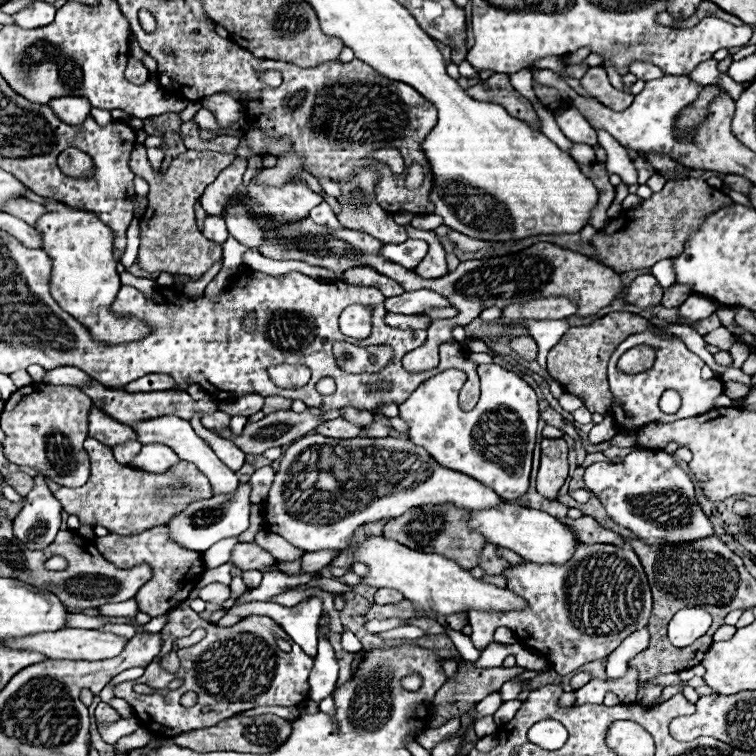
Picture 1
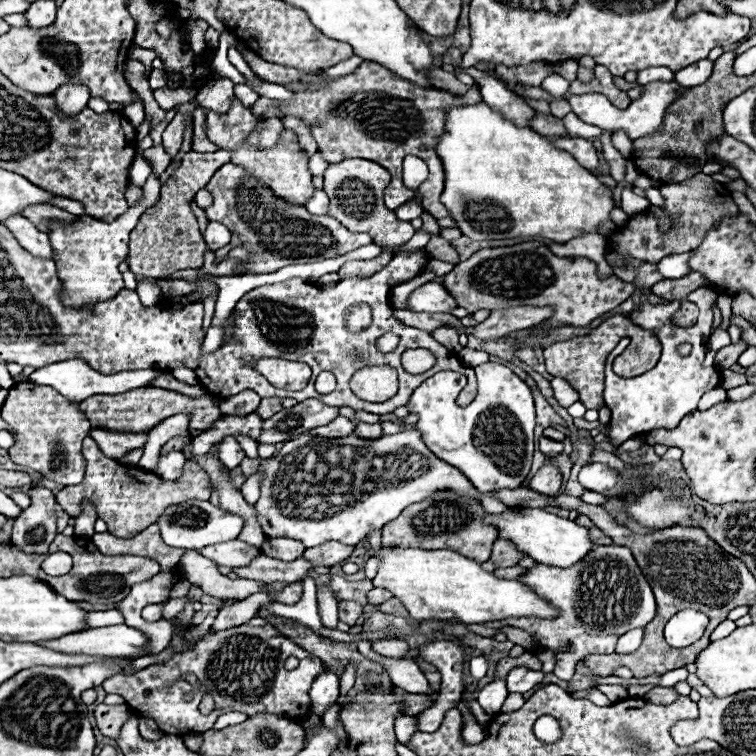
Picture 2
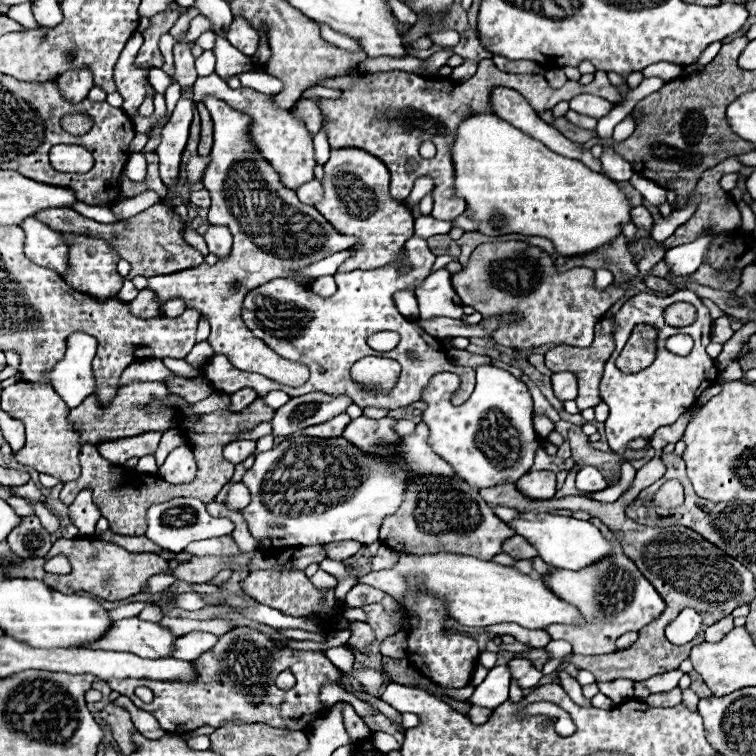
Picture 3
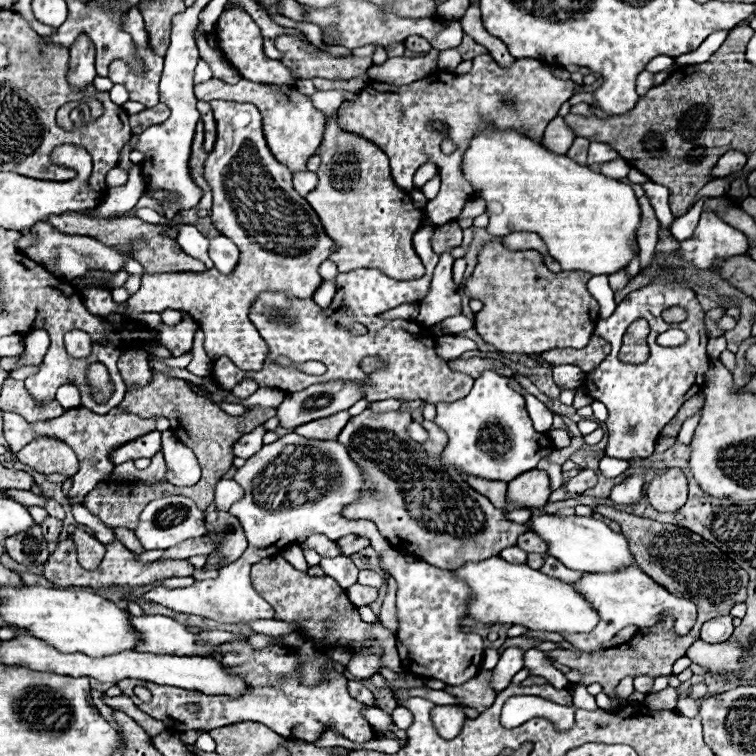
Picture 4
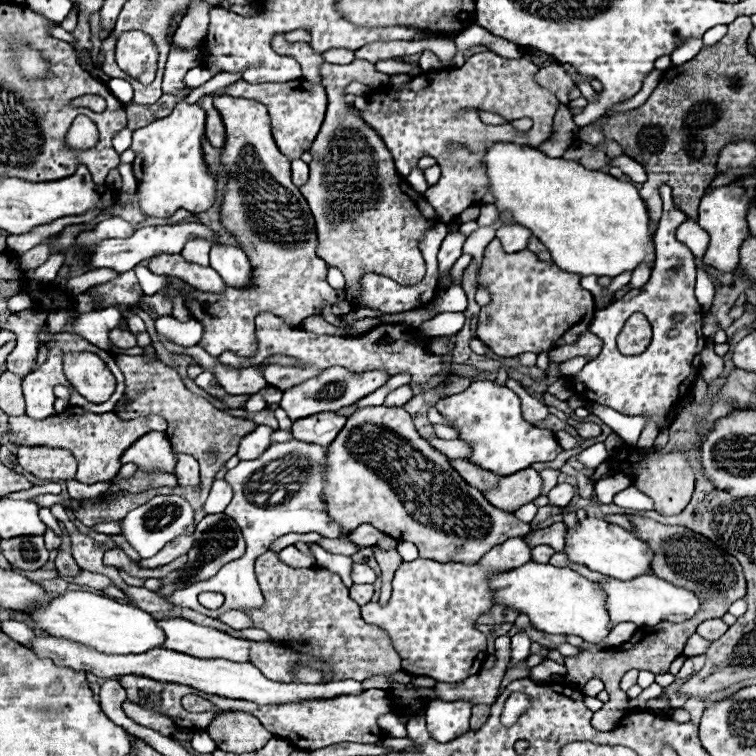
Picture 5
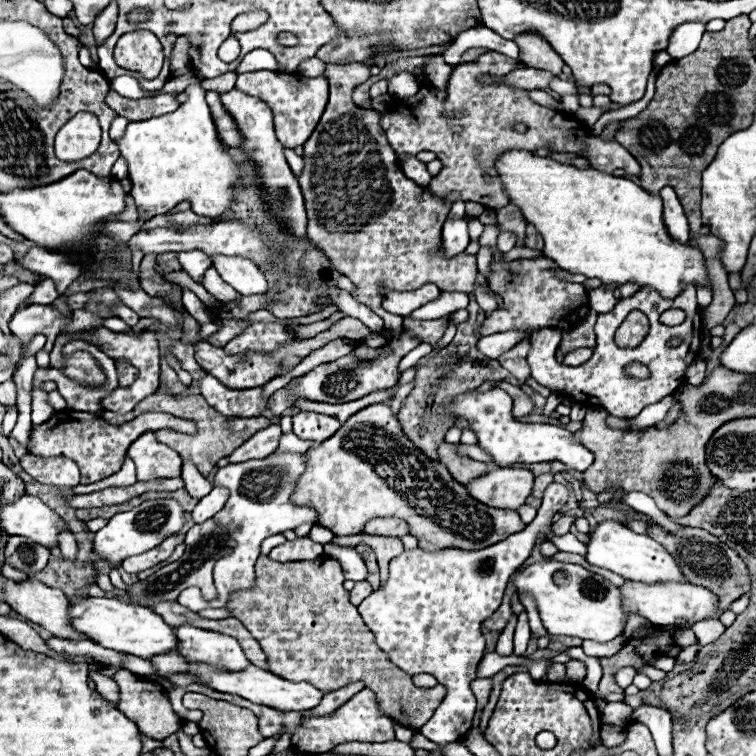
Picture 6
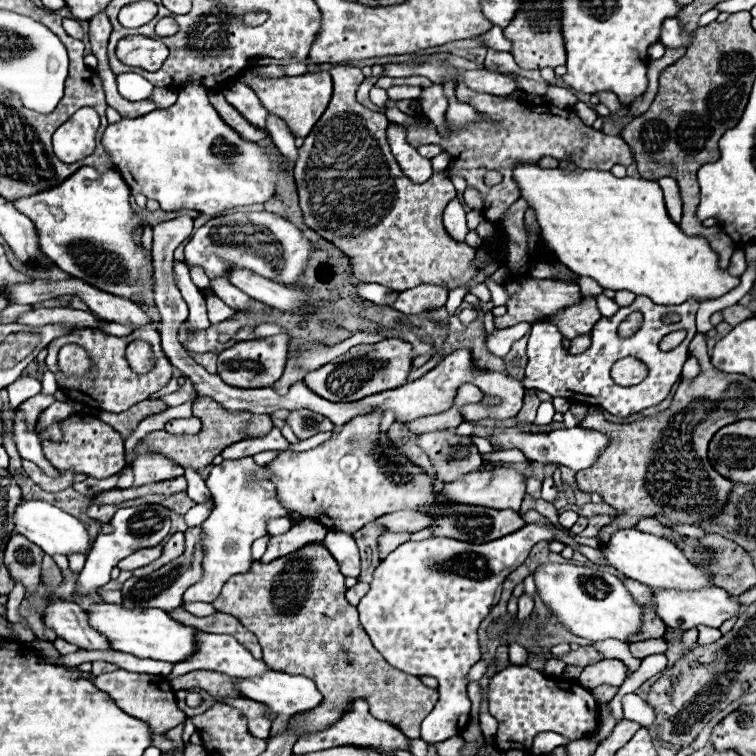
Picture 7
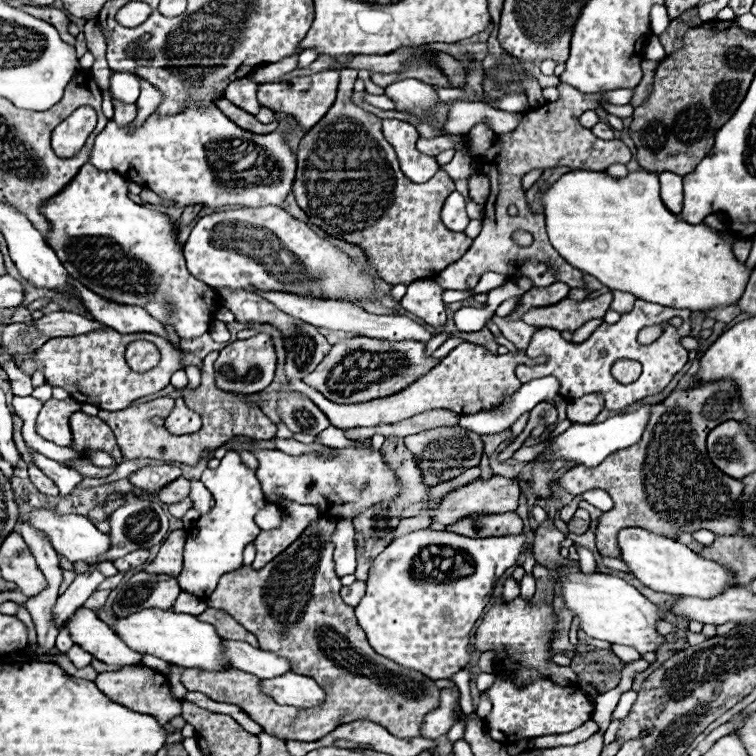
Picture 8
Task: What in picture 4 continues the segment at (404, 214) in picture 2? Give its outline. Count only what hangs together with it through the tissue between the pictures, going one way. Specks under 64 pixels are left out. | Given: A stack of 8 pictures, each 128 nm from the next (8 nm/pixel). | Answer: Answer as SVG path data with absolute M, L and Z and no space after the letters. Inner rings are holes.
M424 164L424 166L420 166L418 172L414 174L414 184L416 184L418 188L422 188L430 178L436 176L436 172L438 172L438 168L436 168L434 164Z

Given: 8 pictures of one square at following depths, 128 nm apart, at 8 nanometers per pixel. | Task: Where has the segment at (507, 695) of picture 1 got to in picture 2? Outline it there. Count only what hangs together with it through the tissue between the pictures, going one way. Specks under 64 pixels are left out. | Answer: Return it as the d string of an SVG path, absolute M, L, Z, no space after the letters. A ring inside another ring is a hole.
M518 666L518 668L514 668L514 670L508 672L506 684L508 684L508 690L510 692L524 694L524 692L532 690L536 684L540 684L542 678L544 678L542 672L536 672L536 670L528 670L524 666Z

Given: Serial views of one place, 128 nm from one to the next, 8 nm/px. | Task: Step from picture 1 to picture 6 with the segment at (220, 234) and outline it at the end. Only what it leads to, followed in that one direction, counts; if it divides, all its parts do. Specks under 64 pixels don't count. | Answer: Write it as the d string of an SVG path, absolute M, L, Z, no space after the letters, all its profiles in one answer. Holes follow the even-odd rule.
M214 256L212 266L220 272L222 280L228 282L232 288L236 288L242 296L268 292L268 282L264 274L250 260L232 256Z

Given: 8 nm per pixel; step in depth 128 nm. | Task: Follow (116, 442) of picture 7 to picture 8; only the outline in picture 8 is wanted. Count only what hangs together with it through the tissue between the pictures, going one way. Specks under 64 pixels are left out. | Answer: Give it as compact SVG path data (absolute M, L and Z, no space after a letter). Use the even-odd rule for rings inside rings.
M74 412L70 416L70 428L74 436L74 442L72 442L74 450L106 450L117 464L123 461L112 430L98 416ZM76 460L76 462L68 462L66 466L70 466L70 468L75 468L82 474L82 478L102 478L104 476L104 472L102 472L102 468L96 468L96 466L92 466L88 460Z

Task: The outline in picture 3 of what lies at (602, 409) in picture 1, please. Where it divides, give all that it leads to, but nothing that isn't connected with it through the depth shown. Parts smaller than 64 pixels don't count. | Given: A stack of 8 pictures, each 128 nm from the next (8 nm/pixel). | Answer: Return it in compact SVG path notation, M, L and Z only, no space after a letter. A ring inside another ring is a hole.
M600 320L596 324L596 338L592 342L592 346L588 348L574 348L574 346L556 346L552 350L546 352L546 366L550 370L570 370L578 376L578 398L576 404L580 410L584 408L594 408L600 402L600 394L598 394L598 384L600 384L600 376L604 372L604 364L608 360L608 356L614 352L614 340L612 340L612 320Z

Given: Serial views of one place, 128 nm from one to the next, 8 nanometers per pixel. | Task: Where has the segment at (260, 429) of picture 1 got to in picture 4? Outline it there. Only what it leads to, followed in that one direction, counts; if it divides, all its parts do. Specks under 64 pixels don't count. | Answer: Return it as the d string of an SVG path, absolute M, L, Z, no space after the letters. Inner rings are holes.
M332 380L312 384L302 392L292 392L278 406L278 418L282 428L296 428L308 420L320 416L332 416L332 412L348 410L354 402L364 398L364 384L356 380Z

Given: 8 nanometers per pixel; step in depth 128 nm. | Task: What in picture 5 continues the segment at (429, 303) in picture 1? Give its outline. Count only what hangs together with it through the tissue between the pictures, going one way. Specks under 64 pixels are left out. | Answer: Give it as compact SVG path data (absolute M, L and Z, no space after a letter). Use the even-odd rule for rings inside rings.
M448 232L446 234L446 238L442 240L442 246L440 246L440 252L438 252L440 276L444 276L444 272L448 272L454 266L454 262L462 254L464 240L466 240L466 236L462 232Z

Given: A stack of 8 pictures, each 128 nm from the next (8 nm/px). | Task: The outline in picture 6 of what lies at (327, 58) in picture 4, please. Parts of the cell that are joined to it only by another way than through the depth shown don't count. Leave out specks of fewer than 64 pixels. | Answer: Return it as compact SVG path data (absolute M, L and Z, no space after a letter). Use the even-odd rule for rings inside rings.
M328 64L324 76L330 82L330 100L328 106L304 144L304 170L298 176L306 212L308 212L308 238L322 250L334 268L348 276L356 284L356 300L368 304L384 322L386 330L394 336L402 334L402 316L388 316L380 302L382 290L416 290L428 282L436 284L442 292L466 292L476 290L476 256L466 252L452 256L450 260L442 252L442 224L452 208L444 198L438 198L430 192L428 186L418 186L404 176L396 152L390 148L384 130L380 128L380 112L358 108L352 102L352 92L356 86L370 78L370 66L366 64Z

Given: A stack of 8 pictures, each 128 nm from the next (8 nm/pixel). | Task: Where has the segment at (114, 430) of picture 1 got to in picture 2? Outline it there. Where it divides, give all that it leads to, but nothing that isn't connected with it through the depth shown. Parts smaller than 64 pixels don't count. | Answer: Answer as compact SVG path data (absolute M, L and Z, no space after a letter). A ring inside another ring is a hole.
M90 432L90 436L96 440L98 448L114 460L120 460L124 454L132 452L132 450L142 450L148 434L140 432L140 434L132 434L132 432Z

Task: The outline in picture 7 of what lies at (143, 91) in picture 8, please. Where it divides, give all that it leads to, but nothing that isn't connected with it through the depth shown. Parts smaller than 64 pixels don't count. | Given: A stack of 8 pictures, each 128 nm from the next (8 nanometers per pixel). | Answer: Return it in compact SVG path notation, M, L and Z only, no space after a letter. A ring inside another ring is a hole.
M154 88L152 92L154 96L150 96L148 100L150 102L156 102L158 108L168 108L176 102L176 92L174 90L168 90L168 88Z

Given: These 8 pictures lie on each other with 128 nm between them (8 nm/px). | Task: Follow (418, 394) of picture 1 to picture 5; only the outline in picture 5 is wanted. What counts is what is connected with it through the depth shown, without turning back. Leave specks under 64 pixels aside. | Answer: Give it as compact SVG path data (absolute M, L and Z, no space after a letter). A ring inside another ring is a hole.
M490 380L472 382L464 392L442 398L435 408L452 422L460 438L472 446L472 456L468 456L468 460L498 476L524 470L534 462L550 462L562 452L556 434L548 428L528 424L520 414L518 396L506 386L496 386Z

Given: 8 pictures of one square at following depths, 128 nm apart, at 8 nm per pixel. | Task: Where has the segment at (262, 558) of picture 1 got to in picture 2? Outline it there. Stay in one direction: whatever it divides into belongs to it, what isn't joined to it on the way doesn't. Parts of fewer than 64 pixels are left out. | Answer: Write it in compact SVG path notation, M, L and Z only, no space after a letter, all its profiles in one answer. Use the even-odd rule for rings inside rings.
M226 540L226 542L212 544L212 546L204 546L198 552L202 556L210 558L216 564L224 564L224 566L230 566L230 568L234 568L234 566L242 568L260 550L258 548L248 548L248 544L244 544L240 540Z

